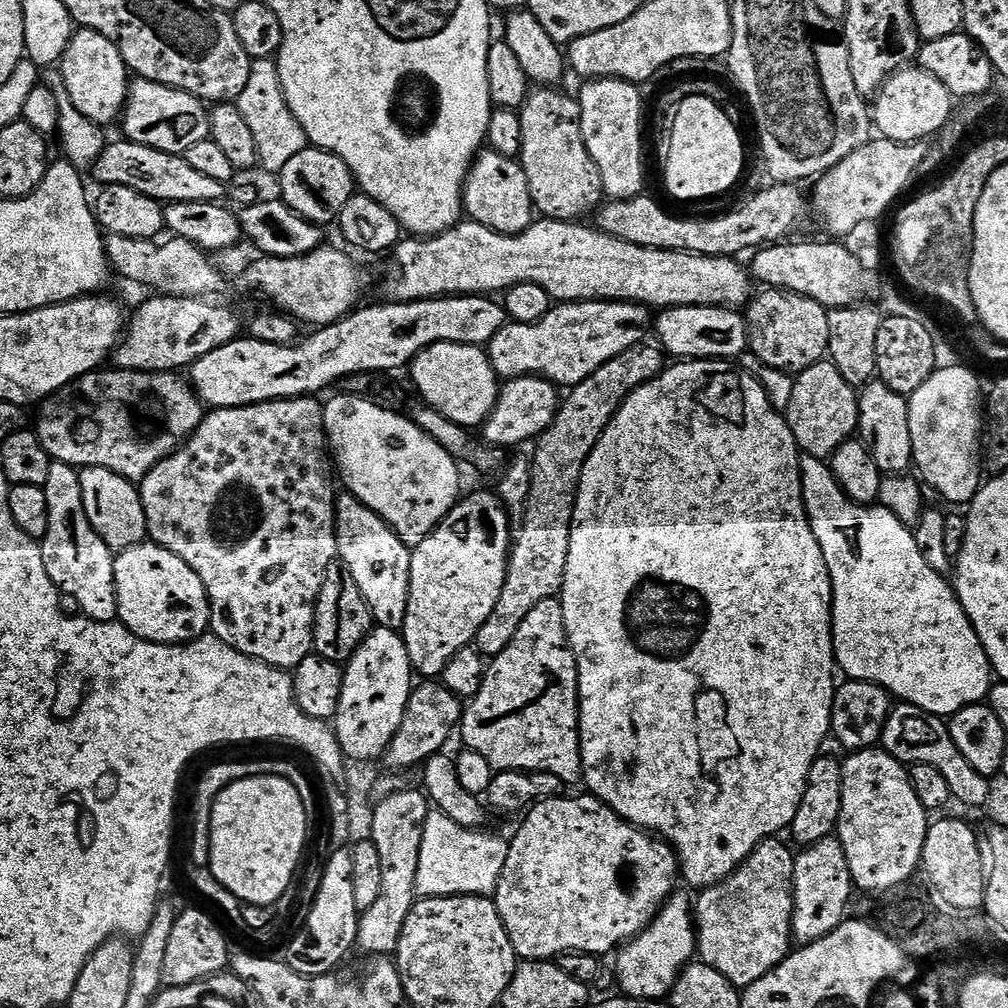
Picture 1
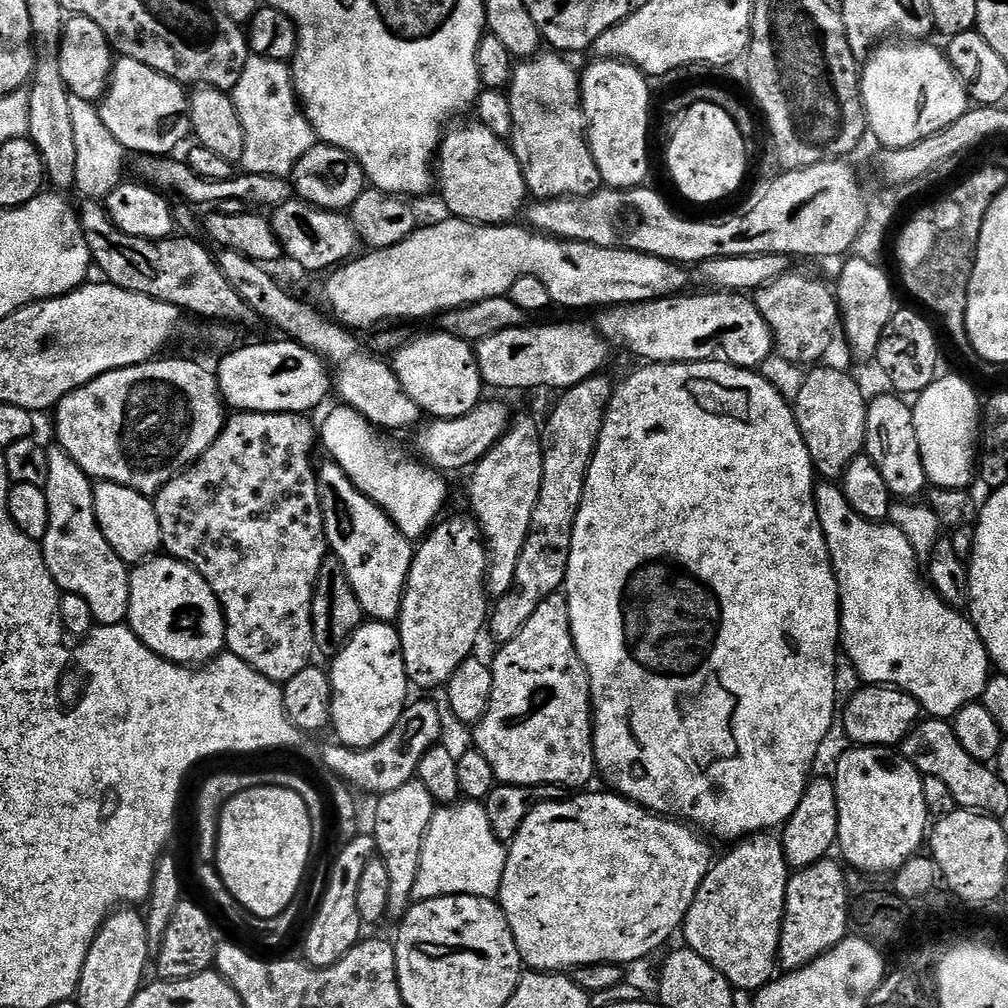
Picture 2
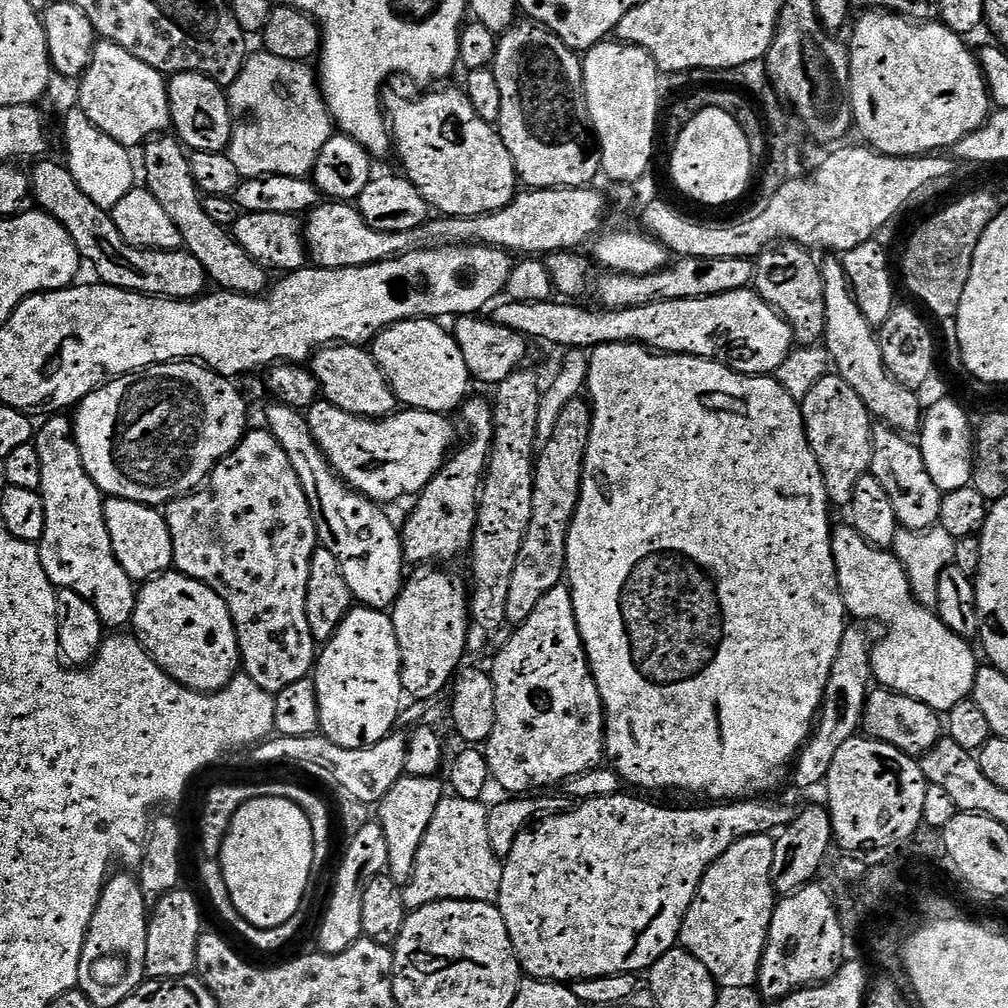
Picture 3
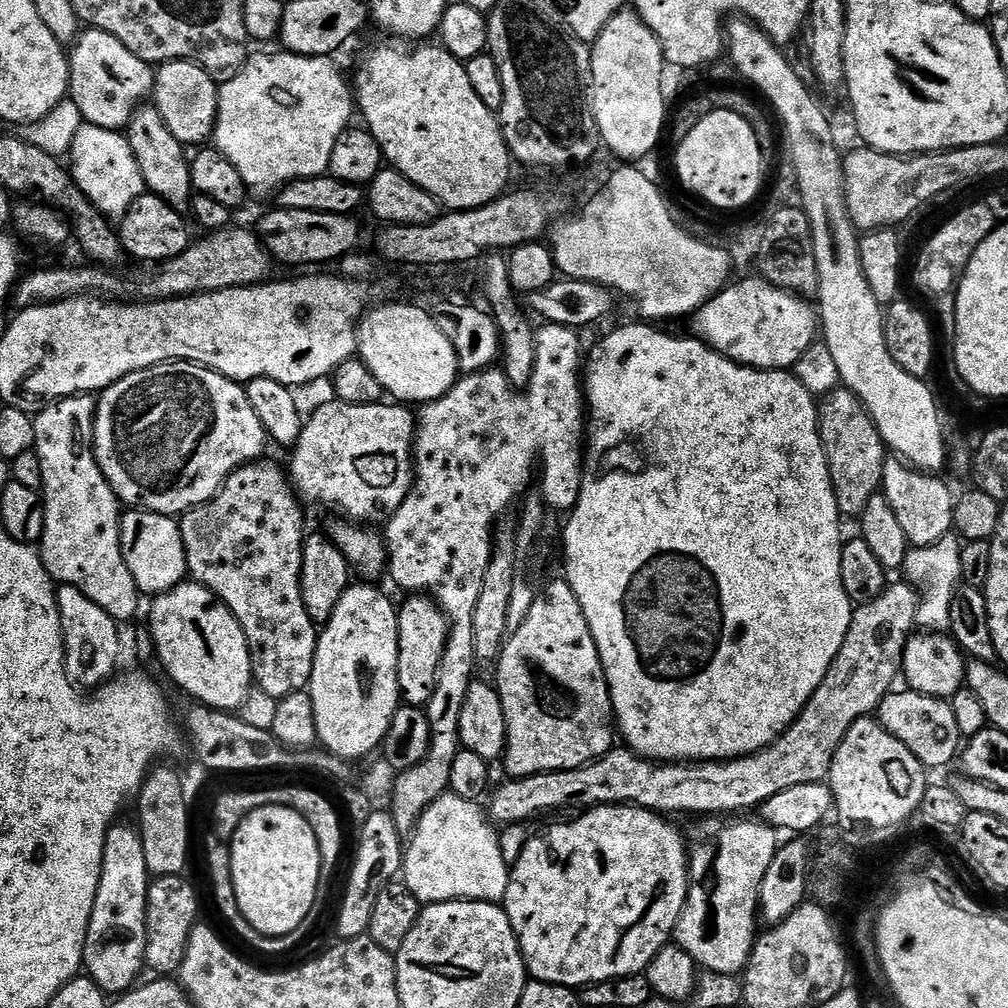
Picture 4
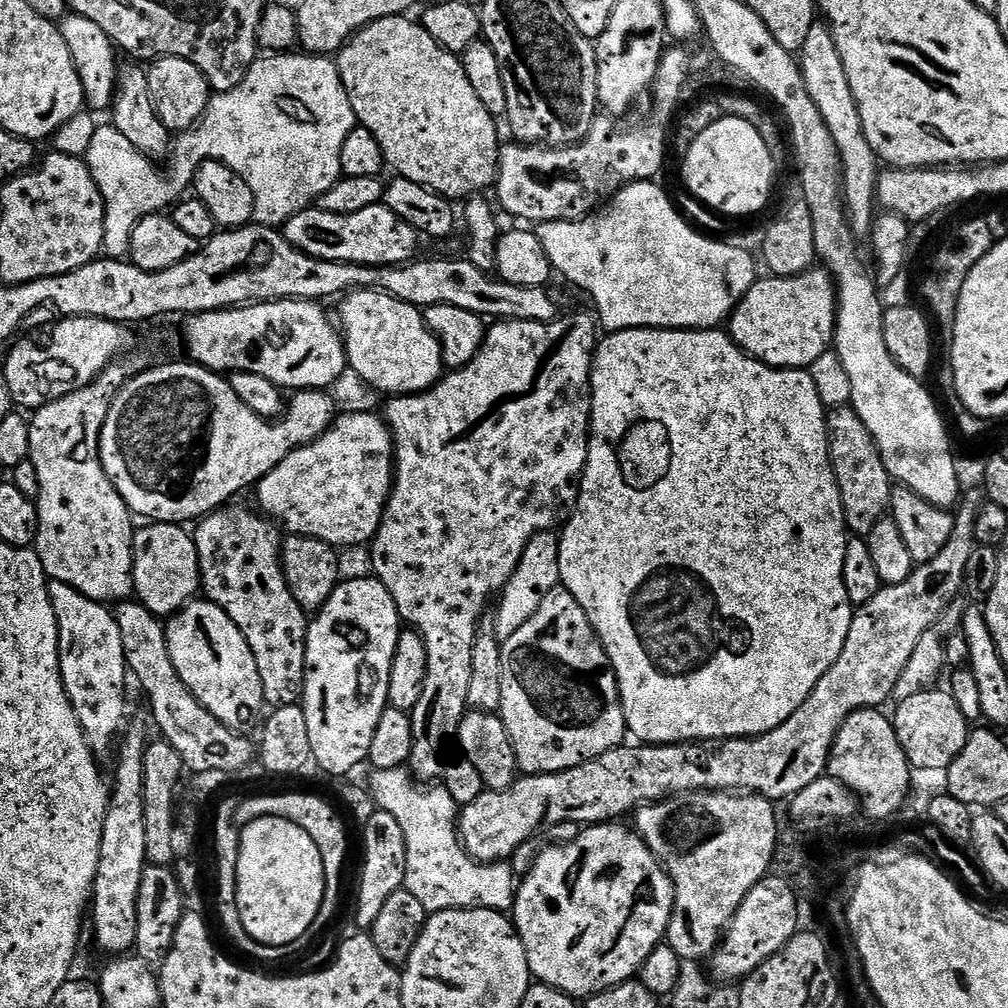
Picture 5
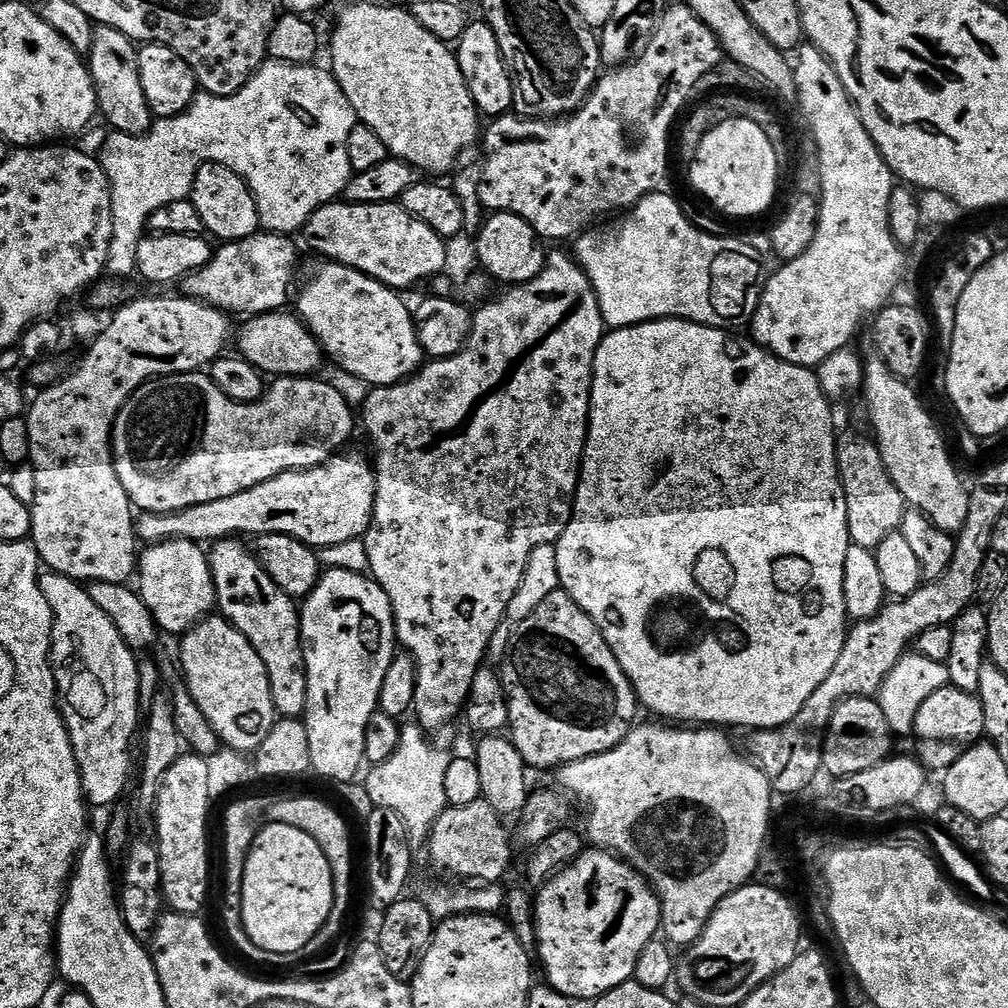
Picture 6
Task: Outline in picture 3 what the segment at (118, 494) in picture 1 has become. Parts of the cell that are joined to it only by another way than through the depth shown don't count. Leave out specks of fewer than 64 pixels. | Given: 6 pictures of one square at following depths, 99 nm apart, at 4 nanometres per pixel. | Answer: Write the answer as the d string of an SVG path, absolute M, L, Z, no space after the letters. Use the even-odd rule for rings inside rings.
M110 496L104 502L104 517L110 542L114 546L114 554L122 570L126 570L131 580L134 582L151 580L152 577L169 571L173 567L170 530L166 526L163 511L159 507Z

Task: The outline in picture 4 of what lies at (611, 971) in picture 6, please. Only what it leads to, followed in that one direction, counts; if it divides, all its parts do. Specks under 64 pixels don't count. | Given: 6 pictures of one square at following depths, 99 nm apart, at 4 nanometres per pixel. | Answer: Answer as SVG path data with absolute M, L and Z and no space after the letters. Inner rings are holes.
M601 804L599 808L587 809L577 820L569 824L556 824L541 836L533 835L524 845L522 854L511 865L508 889L502 901L504 912L510 918L510 926L520 943L524 955L524 966L533 981L542 984L561 984L564 988L583 990L594 984L607 984L610 980L621 980L623 976L639 976L649 962L673 939L676 923L688 901L690 879L690 852L684 849L684 836L671 824L671 819L661 813L625 804Z

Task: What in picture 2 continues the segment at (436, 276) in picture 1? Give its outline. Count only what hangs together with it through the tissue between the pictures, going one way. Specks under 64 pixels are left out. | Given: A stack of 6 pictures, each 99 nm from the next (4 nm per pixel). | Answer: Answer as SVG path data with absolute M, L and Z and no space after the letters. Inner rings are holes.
M447 218L448 220L440 220L437 224L428 224L425 226L417 227L416 231L411 232L407 238L402 242L398 242L394 246L386 246L385 248L374 248L368 251L365 251L363 254L357 255L355 258L339 265L335 270L329 271L327 273L326 279L328 281L324 284L324 300L328 303L327 311L331 313L333 317L339 323L343 324L345 328L349 330L357 330L356 328L376 328L379 329L381 326L379 324L384 324L387 320L424 320L427 316L433 316L433 318L439 317L445 312L449 312L452 308L463 308L466 304L473 304L474 302L482 302L486 298L498 298L499 296L507 296L510 286L514 286L514 282L518 282L520 276L529 276L530 278L538 278L538 282L542 282L542 286L546 286L546 290L550 290L550 298L552 299L553 305L559 306L561 304L564 308L592 308L591 310L600 310L605 306L615 306L618 304L644 304L647 300L662 300L670 296L674 296L685 291L684 287L689 287L690 276L687 271L681 265L677 264L675 260L663 260L657 256L648 256L645 252L631 252L625 248L603 248L602 246L594 246L593 244L587 244L586 242L574 242L573 240L557 240L554 236L545 236L542 232L537 232L527 226L521 226L521 228L515 228L517 225L515 223L509 222L507 224L472 224L469 220L457 220L455 218Z

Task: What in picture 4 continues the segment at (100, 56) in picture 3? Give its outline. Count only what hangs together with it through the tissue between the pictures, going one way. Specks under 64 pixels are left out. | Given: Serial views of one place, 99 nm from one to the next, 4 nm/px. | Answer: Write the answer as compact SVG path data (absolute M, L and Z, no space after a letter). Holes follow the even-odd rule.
M88 26L71 45L68 96L83 123L115 132L127 129L137 108L151 97L153 87L153 65L142 62L138 54L130 54L130 50L126 50L126 46L122 46L114 34L106 34L106 30Z

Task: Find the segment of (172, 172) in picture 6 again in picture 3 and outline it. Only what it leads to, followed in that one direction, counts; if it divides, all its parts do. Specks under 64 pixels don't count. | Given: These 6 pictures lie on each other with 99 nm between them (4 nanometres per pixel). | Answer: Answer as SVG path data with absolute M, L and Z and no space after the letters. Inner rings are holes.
M257 52L245 59L243 70L227 89L233 123L227 154L242 178L270 174L307 177L322 146L334 135L334 121L320 95L317 73L299 60ZM72 106L64 116L64 148L68 151L66 166L74 182L78 182L78 190L82 190L94 206L111 210L137 183L137 169L136 172L132 169L133 153L99 132L79 106Z

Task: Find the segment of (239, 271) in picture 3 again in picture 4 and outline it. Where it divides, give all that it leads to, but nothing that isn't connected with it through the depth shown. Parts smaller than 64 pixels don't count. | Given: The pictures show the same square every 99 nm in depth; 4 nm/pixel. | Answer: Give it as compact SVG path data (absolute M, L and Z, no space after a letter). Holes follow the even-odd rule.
M155 106L137 108L127 126L126 135L130 142L130 150L134 150L138 170L142 170L145 189L151 195L162 198L174 209L187 209L194 197L190 156L189 153L184 153L187 152L186 145L178 142L174 134L170 134L170 126L162 122L162 114L158 114Z

